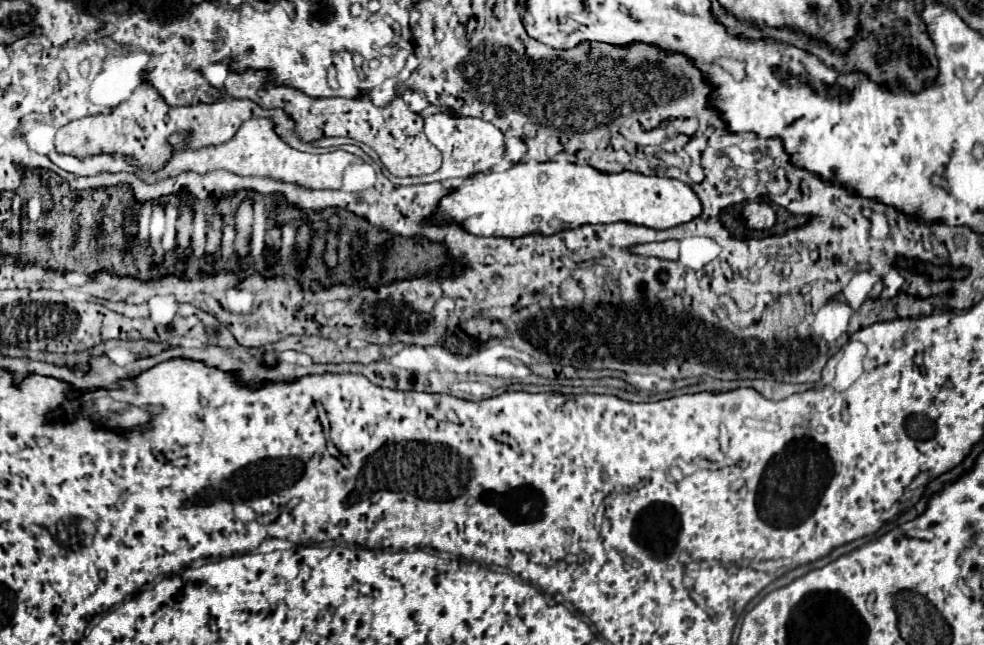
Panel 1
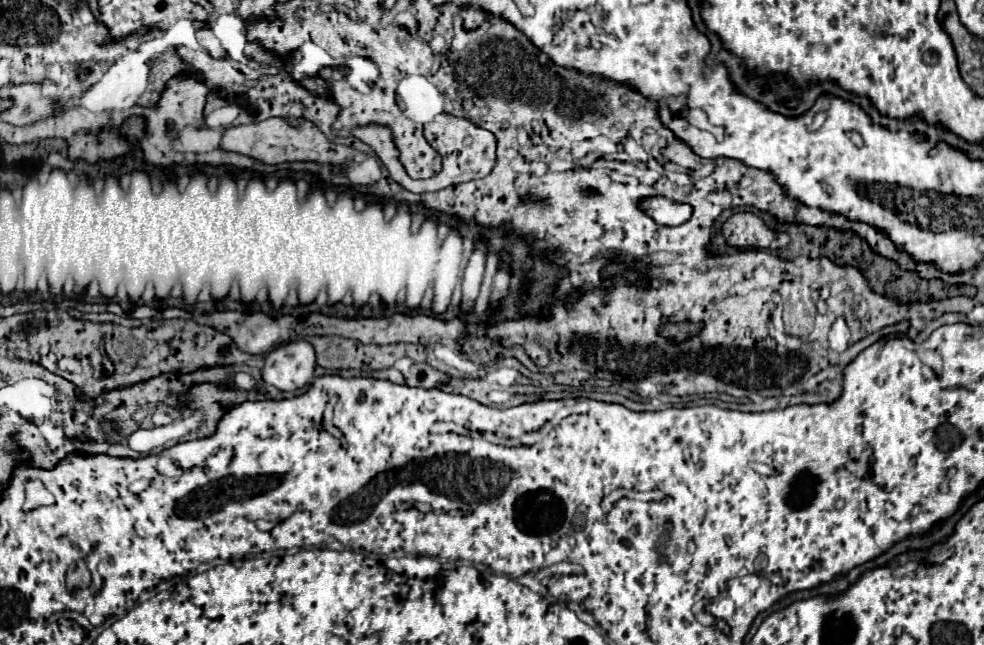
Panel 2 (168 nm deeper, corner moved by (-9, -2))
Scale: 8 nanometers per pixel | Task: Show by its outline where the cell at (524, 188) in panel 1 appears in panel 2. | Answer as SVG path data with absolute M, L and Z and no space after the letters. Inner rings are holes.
M665 196L639 198L639 208L661 226L681 226L693 216L693 206L669 200Z

